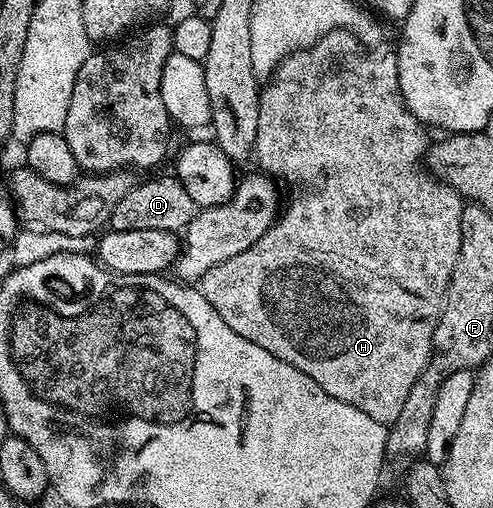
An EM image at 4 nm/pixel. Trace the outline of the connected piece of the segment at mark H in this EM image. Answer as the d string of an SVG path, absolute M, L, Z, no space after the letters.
M336 28L318 38L318 42L309 48L300 48L290 53L261 87L254 160L260 163L261 173L300 185L293 190L292 201L289 204L287 201L270 230L266 230L266 234L262 234L262 238L258 238L250 250L242 250L242 254L234 254L234 258L222 262L214 270L206 270L204 277L198 281L198 287L206 302L218 310L218 318L222 318L222 322L226 322L234 334L242 334L246 342L254 342L254 346L270 350L274 358L290 362L290 366L314 378L314 382L318 382L318 386L322 386L330 398L358 406L358 410L362 410L362 414L370 414L374 422L391 426L398 418L406 398L410 398L414 382L420 380L420 376L432 363L432 335L436 329L436 320L444 308L444 295L448 293L448 283L454 274L454 262L458 262L458 250L462 246L462 210L465 201L445 180L437 180L426 167L430 147L429 129L418 118L414 118L414 114L410 114L402 98L395 51L380 51L384 50L373 50L361 44L353 32Z

